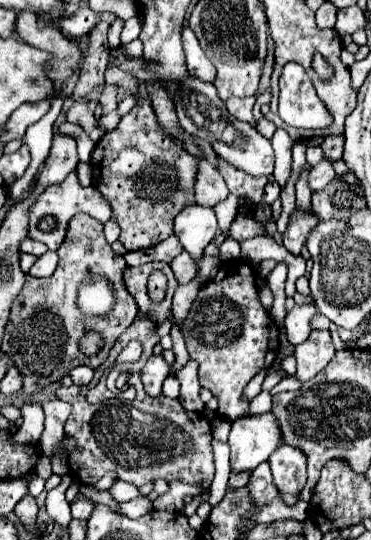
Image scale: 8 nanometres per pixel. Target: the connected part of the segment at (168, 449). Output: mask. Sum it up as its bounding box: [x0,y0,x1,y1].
[57,378,213,486]

